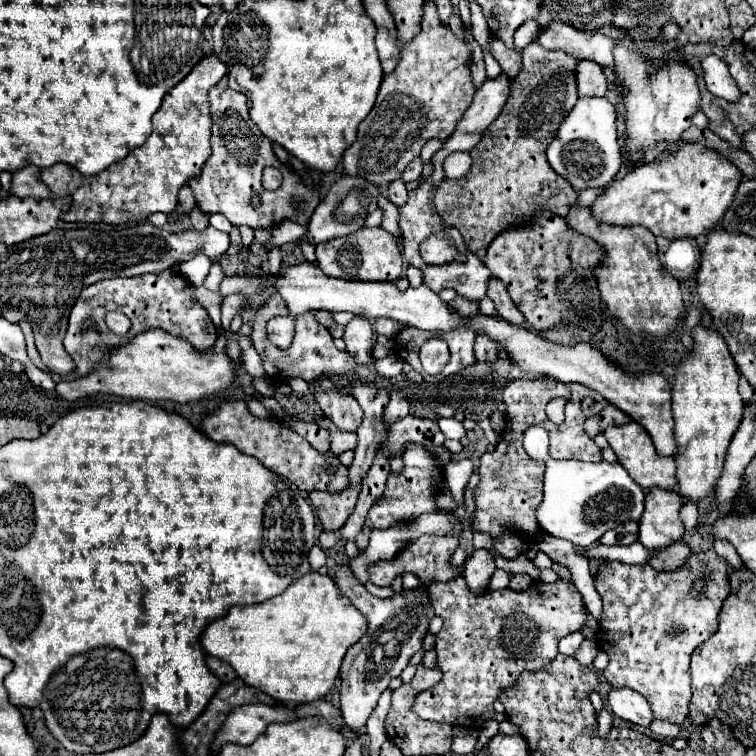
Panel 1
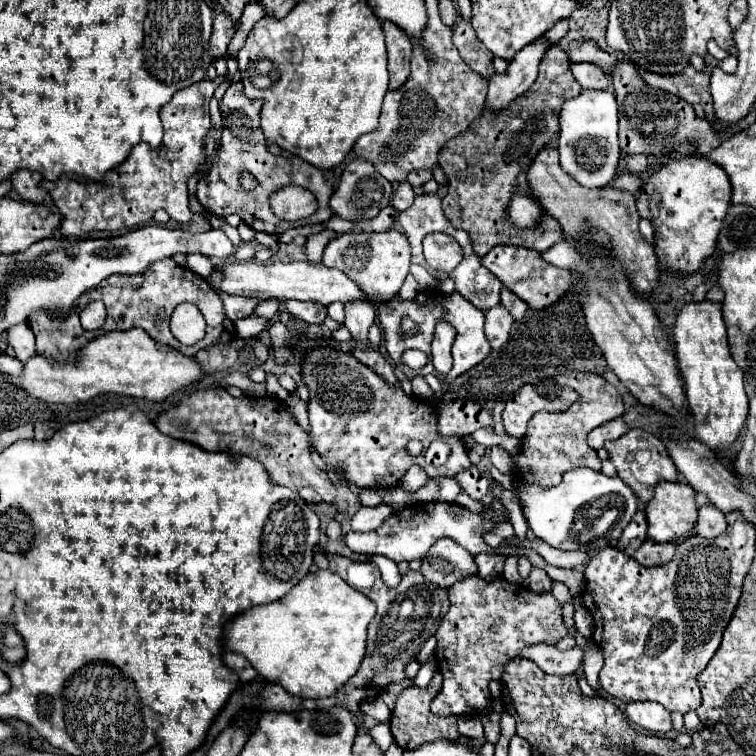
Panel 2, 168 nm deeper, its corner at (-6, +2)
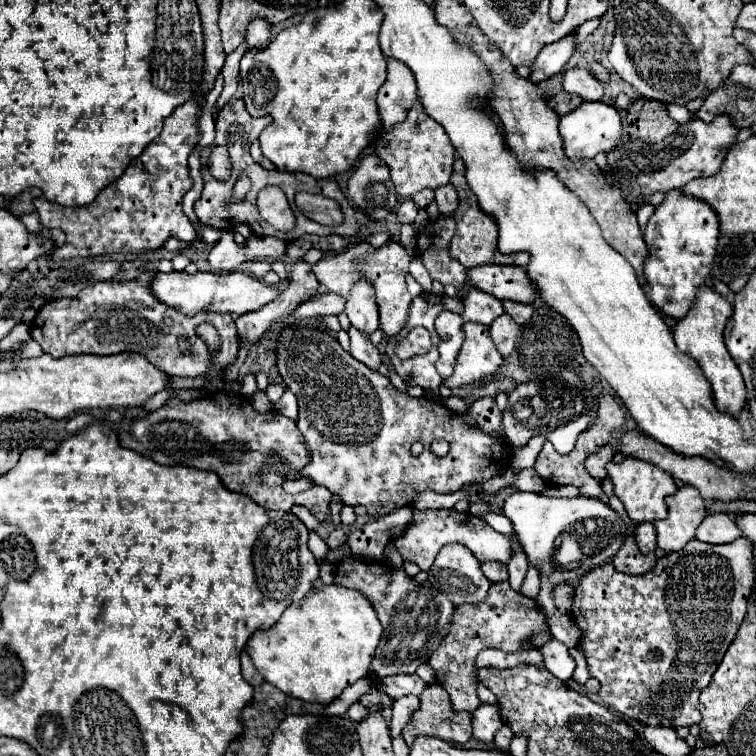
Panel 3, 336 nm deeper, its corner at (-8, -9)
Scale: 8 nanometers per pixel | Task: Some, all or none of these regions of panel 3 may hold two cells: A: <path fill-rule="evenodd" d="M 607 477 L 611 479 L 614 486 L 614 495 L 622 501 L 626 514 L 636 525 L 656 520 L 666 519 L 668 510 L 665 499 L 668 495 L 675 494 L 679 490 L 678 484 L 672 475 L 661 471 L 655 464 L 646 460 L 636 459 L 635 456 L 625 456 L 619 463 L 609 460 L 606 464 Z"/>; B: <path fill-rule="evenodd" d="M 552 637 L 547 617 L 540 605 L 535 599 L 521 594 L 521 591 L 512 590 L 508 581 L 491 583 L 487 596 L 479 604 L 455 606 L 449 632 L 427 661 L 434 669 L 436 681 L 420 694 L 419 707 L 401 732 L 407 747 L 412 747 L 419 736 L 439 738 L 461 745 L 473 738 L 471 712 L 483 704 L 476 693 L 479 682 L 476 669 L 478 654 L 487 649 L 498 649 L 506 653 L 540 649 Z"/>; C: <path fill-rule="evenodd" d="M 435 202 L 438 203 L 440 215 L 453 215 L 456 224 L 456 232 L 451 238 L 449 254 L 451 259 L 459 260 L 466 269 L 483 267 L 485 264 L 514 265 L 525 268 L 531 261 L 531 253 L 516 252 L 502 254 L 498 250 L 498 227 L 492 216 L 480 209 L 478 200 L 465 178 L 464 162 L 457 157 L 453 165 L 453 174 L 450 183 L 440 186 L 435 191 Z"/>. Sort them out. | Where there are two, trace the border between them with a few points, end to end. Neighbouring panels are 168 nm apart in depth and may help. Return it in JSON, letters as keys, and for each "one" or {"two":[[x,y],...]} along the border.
{"A":"one","B":{"two":[[436,680],[448,694],[450,705],[455,711],[468,711],[470,713]]},"C":{"two":[[450,182],[458,199],[457,206],[452,212],[453,214]]}}

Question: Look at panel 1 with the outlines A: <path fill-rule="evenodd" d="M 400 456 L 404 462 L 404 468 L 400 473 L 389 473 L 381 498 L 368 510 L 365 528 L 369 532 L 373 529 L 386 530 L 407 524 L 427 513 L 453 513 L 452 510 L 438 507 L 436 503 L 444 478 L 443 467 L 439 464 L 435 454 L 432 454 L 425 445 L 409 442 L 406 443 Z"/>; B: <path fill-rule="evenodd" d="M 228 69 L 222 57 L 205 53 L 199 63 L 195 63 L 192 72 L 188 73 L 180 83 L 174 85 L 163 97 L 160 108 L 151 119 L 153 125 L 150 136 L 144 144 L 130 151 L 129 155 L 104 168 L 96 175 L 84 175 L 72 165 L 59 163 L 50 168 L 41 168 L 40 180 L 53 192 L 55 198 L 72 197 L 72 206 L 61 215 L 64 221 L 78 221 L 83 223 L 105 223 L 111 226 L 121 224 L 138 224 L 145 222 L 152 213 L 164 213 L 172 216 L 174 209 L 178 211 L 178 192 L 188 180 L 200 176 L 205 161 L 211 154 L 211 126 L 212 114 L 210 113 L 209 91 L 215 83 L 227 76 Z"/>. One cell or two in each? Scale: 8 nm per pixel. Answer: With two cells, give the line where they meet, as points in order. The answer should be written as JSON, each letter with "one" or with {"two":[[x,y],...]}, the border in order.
{"A":"one","B":"one"}

